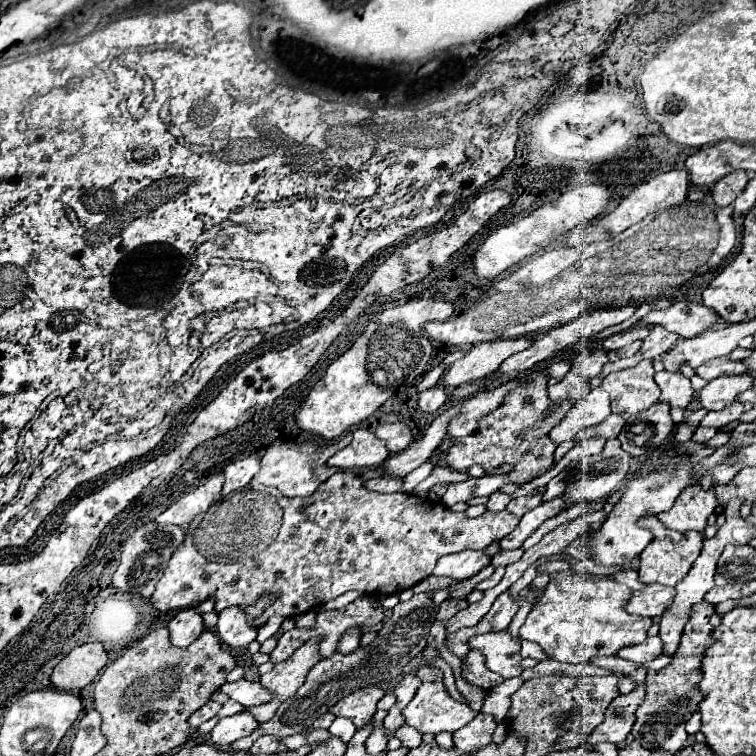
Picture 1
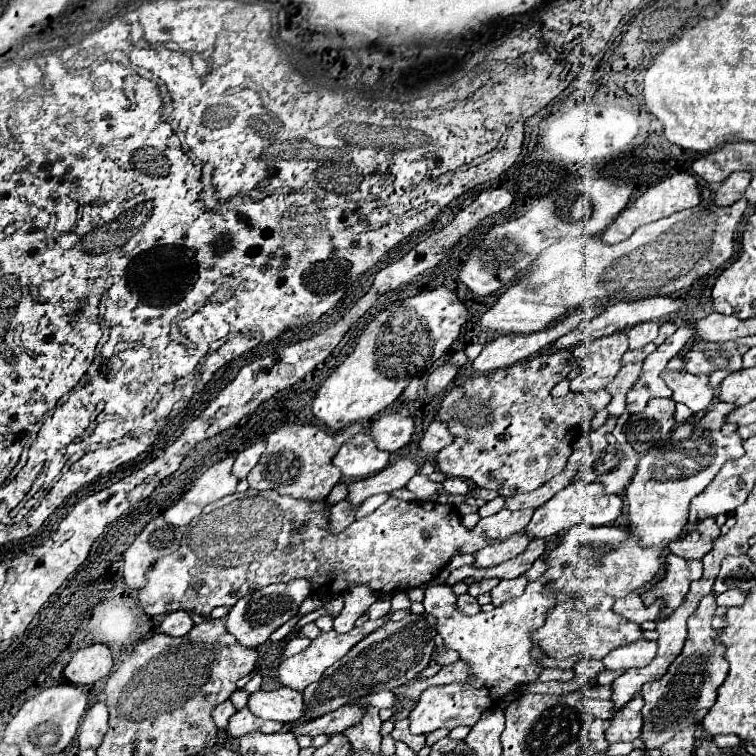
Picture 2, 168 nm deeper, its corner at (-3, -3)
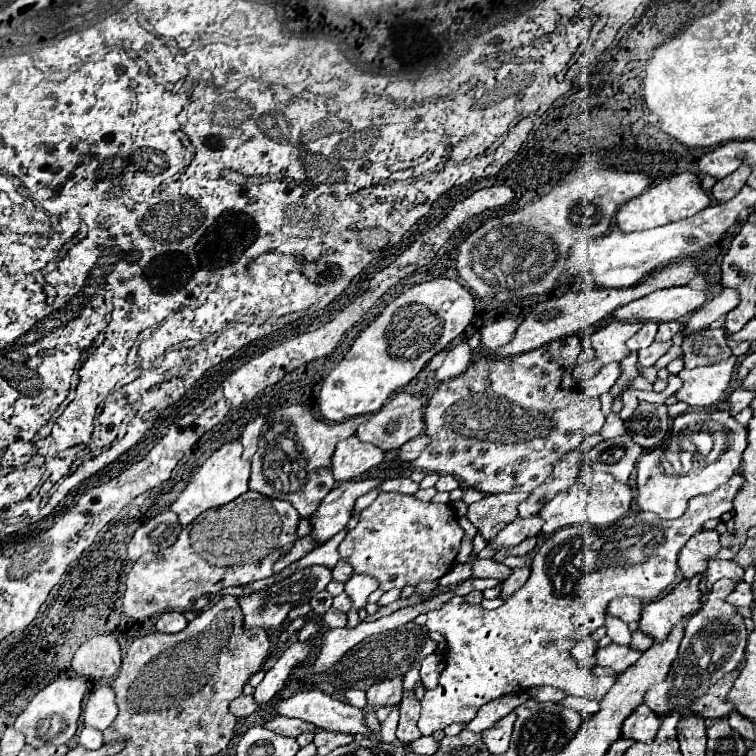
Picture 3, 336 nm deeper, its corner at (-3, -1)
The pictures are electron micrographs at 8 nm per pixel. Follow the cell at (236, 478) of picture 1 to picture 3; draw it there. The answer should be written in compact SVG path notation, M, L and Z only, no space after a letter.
M255 416L247 426L245 430L241 432L241 442L243 442L243 458L245 460L251 460L251 456L257 452L257 438L259 438L259 430L263 426L265 418L263 416Z

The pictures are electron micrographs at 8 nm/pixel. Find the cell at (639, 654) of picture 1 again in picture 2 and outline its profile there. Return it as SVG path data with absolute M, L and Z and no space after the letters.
M637 640L633 644L625 644L613 652L609 652L603 658L603 664L607 670L629 670L629 668L639 668L649 664L649 660L653 660L653 656L657 654L657 642L651 640Z

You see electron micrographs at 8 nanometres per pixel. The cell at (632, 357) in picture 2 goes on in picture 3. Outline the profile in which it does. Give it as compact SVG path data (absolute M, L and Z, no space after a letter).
M653 342L649 348L643 348L643 350L637 352L639 354L639 362L643 366L653 366L669 348L671 348L671 342Z

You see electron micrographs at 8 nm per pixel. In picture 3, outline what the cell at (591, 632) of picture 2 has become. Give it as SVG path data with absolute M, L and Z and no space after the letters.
M607 614L605 628L607 628L607 636L609 636L615 644L629 646L629 642L631 642L631 632L629 632L629 628L627 628L625 622L619 622L615 616L609 616L609 614Z

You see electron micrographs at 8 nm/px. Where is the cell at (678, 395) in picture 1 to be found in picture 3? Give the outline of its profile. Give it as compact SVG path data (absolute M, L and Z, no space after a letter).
M731 356L717 364L681 370L679 378L683 380L683 388L675 396L681 402L687 402L691 408L705 408L717 404L731 382L735 362L737 358Z

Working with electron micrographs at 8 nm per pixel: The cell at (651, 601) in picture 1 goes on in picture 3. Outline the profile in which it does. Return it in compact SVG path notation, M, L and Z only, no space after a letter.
M615 598L609 602L607 606L607 612L623 622L637 622L639 616L641 616L641 610L643 610L643 602L639 598Z

